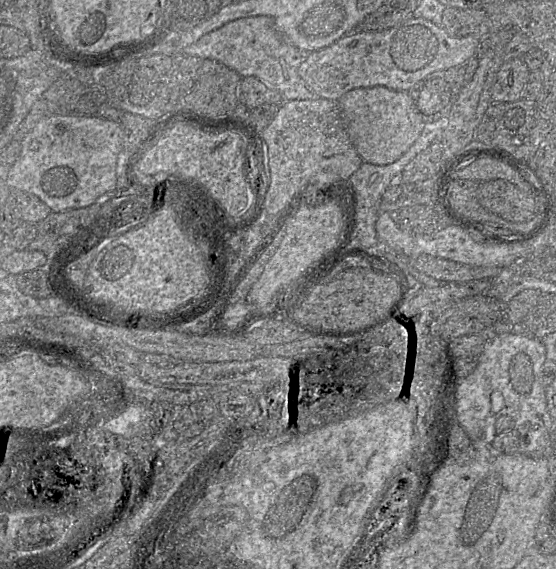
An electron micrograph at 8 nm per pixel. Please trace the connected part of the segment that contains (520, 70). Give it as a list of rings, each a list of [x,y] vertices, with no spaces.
[[[523,58],[505,60],[491,88],[491,102],[514,102],[521,99],[521,91],[529,73]]]

